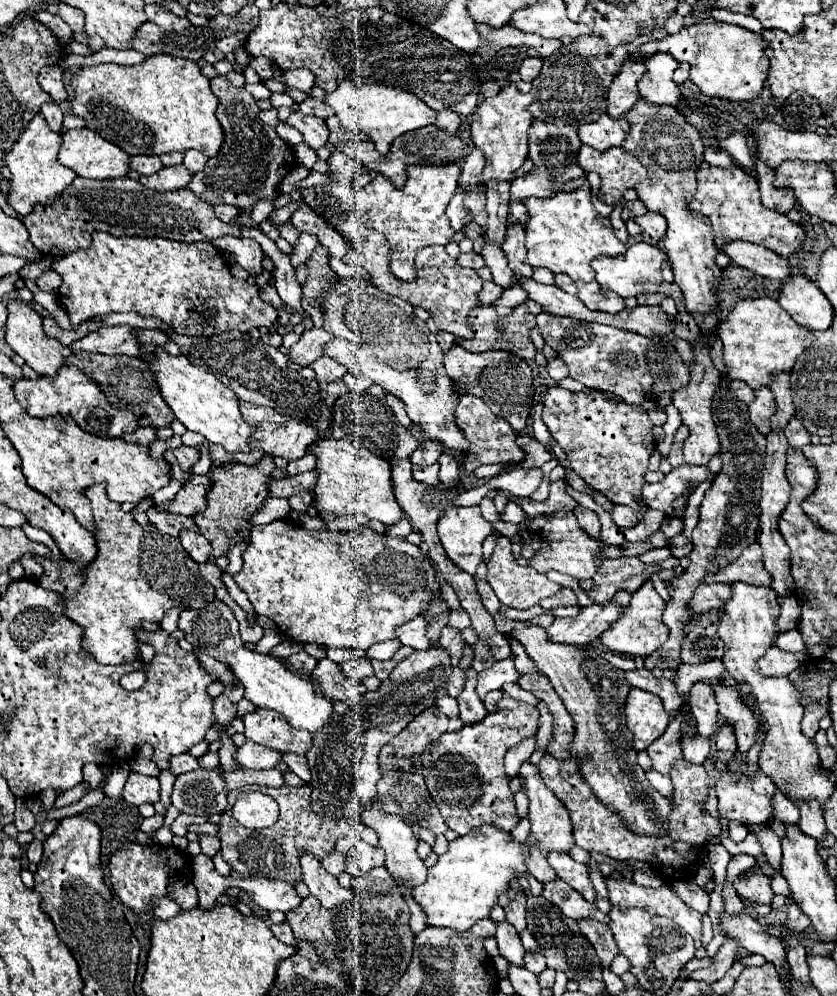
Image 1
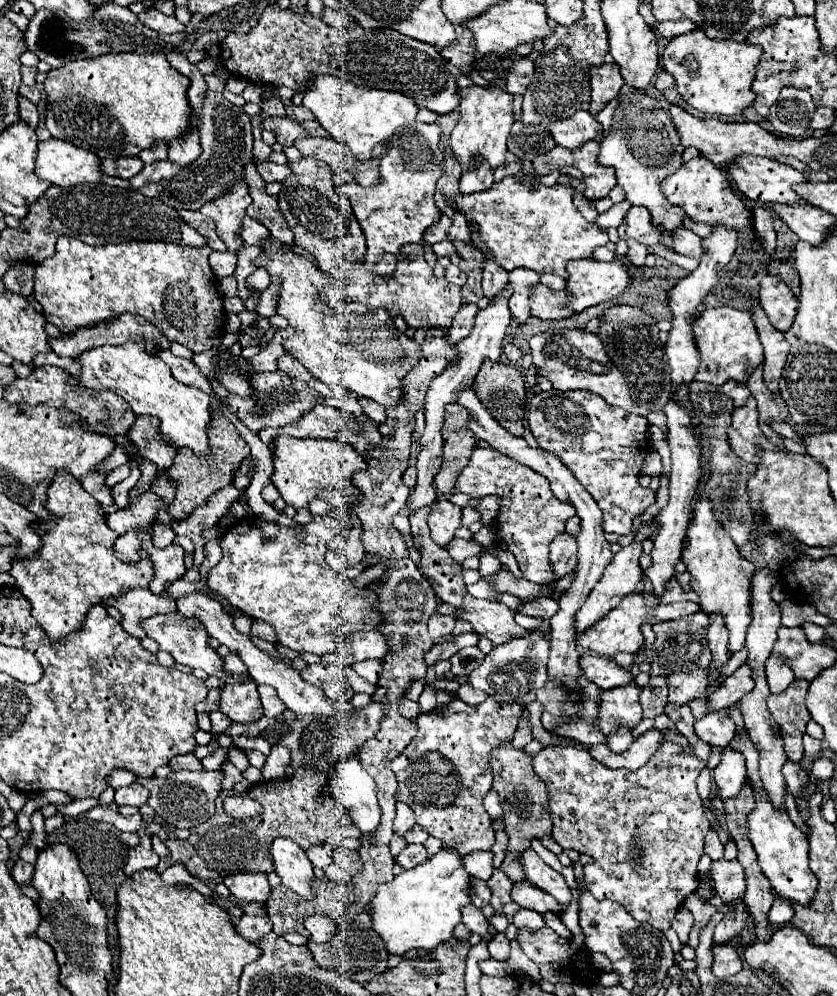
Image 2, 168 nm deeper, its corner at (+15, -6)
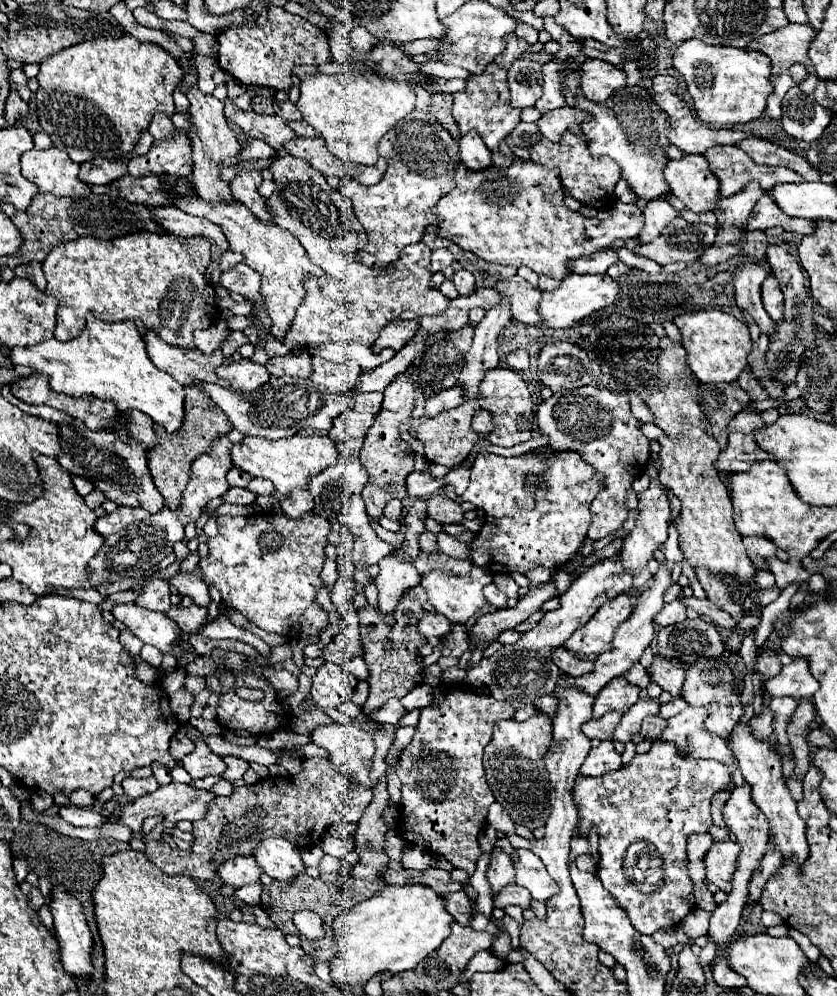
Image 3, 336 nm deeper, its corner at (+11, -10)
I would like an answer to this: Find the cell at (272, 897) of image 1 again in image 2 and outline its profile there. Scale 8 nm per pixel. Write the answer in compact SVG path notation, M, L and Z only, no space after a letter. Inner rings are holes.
M251 872L251 874L233 874L227 876L225 886L239 902L259 902L265 904L271 896L271 888L267 884L267 876Z

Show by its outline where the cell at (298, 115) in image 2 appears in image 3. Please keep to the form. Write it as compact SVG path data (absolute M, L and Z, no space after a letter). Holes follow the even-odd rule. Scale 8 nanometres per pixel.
M273 102L273 108L275 108L275 114L283 120L301 120L301 112L297 110L297 106L293 102Z

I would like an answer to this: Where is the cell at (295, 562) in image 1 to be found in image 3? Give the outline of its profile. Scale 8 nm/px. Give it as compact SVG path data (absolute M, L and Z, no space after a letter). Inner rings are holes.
M251 514L251 516L217 516L219 534L207 540L209 554L201 558L203 582L215 586L221 598L237 608L247 622L281 636L313 636L327 626L327 612L315 604L315 588L321 588L319 578L323 568L323 542L331 532L331 524L317 514L303 514L301 518L289 518L285 514Z

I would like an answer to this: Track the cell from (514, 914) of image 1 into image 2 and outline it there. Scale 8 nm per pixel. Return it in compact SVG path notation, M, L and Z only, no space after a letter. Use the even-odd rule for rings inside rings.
M493 870L493 876L489 878L489 888L493 890L493 896L491 896L491 906L495 912L501 914L503 906L507 902L511 902L511 888L513 888L513 882L501 872L501 870Z

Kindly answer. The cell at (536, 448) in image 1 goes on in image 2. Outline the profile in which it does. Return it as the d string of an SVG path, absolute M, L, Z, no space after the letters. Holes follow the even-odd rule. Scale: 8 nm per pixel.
M479 448L473 450L467 468L461 472L457 490L469 494L471 498L497 494L501 498L501 508L497 516L495 542L515 554L523 578L537 584L549 584L555 578L553 564L549 562L549 544L553 542L557 532L565 532L567 518L571 518L575 512L573 506L563 504L555 498L545 476L493 448Z

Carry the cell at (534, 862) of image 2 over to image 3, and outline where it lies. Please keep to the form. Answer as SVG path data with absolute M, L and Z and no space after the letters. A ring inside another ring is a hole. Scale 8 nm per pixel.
M513 850L511 860L515 866L515 884L527 888L531 896L539 902L547 902L553 894L557 894L559 886L547 874L541 858L537 858L529 850Z

